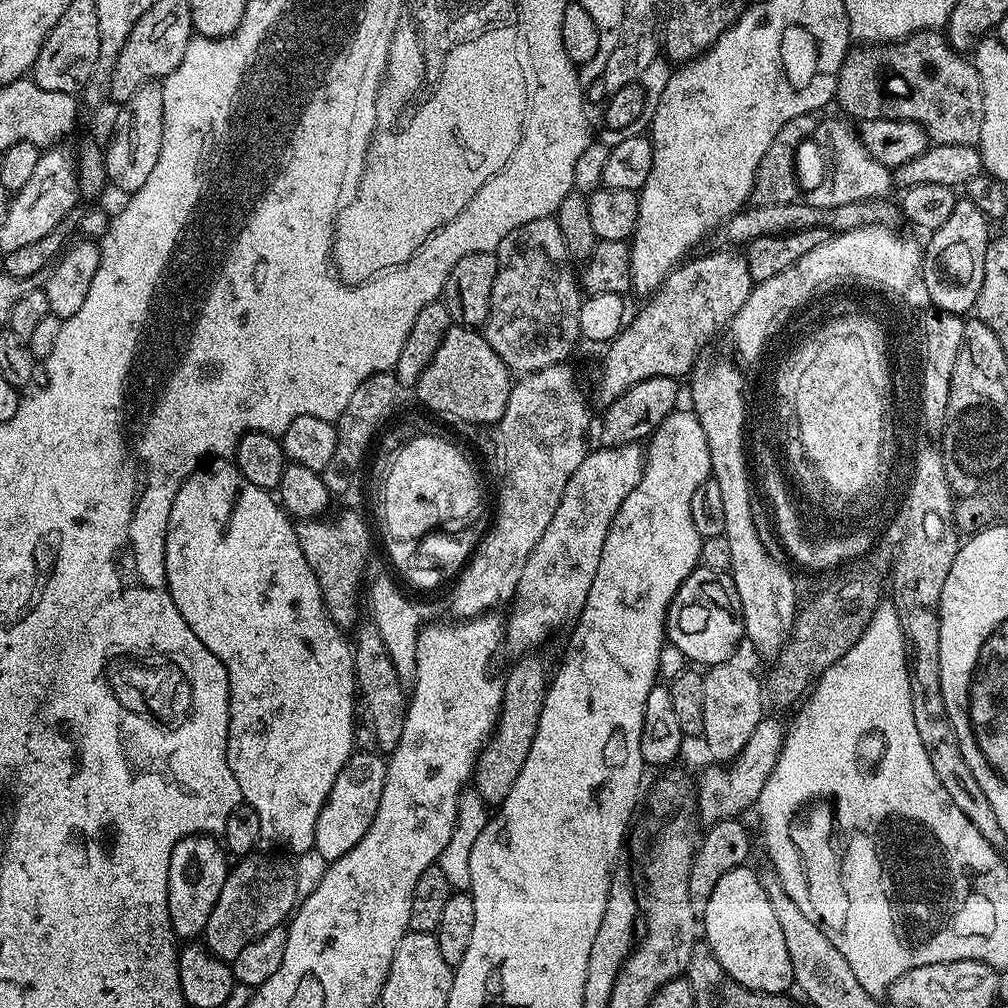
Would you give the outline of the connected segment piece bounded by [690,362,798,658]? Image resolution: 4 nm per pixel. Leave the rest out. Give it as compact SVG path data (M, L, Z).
M704 364L691 373L692 404L691 411L696 413L698 422L702 422L702 431L706 434L706 442L710 446L711 479L718 482L718 490L722 494L722 510L726 513L724 536L730 542L730 575L738 590L740 599L740 617L744 620L744 635L747 643L756 647L760 656L775 658L788 641L792 623L796 621L798 603L796 604L796 580L792 577L789 561L781 547L781 541L760 521L756 513L756 500L752 497L754 480L750 475L748 453L746 451L746 379L732 364Z

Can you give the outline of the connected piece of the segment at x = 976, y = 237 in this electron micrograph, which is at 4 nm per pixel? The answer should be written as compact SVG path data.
M967 198L957 199L954 214L942 222L927 237L922 252L922 284L932 299L931 307L942 312L968 314L975 309L976 299L982 290L982 274L986 266L986 250L990 233L988 217Z

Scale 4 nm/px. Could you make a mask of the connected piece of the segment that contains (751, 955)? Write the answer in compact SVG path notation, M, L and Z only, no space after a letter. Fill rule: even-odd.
M748 866L722 874L718 886L714 886L714 894L710 894L710 902L706 902L702 913L702 936L722 970L742 986L773 994L787 993L787 988L793 987L790 954L786 954L778 918L774 918L774 909L770 898L766 898L766 890L762 890L759 875Z

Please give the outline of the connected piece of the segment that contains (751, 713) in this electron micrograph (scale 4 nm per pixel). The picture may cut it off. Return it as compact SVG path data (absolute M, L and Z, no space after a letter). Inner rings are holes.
M737 662L713 664L703 673L702 686L702 741L716 762L731 762L736 755L750 742L750 734L754 734L754 726L765 719L766 692L762 680L748 668Z

